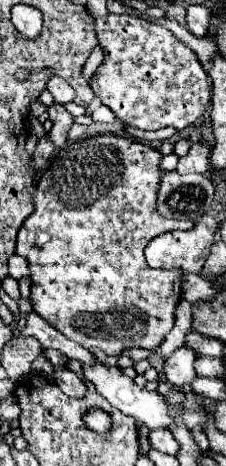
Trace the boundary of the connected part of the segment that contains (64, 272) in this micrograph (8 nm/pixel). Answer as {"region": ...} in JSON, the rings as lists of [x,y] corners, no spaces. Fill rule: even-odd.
{"region":[[[100,134],[100,136],[90,136],[90,138],[76,140],[76,142],[68,142],[64,148],[60,148],[56,152],[56,156],[52,158],[50,168],[44,172],[44,176],[40,178],[40,182],[36,186],[34,212],[32,212],[32,216],[28,216],[28,220],[24,220],[24,224],[18,232],[18,246],[16,246],[16,254],[24,256],[30,264],[30,274],[32,274],[30,302],[32,302],[36,314],[40,314],[46,322],[50,322],[66,338],[82,344],[84,348],[98,346],[108,356],[120,354],[128,348],[144,348],[144,350],[158,352],[158,348],[164,344],[166,334],[174,328],[174,318],[176,318],[174,312],[176,312],[176,306],[180,302],[180,286],[182,286],[184,274],[180,274],[178,270],[154,270],[154,268],[150,268],[146,264],[146,258],[144,258],[144,248],[158,234],[164,234],[168,230],[190,230],[194,224],[188,220],[168,220],[156,212],[156,196],[158,196],[160,180],[162,180],[160,162],[162,162],[162,154],[148,144],[142,144],[142,142],[136,142],[132,138],[124,138],[124,136]]]}

